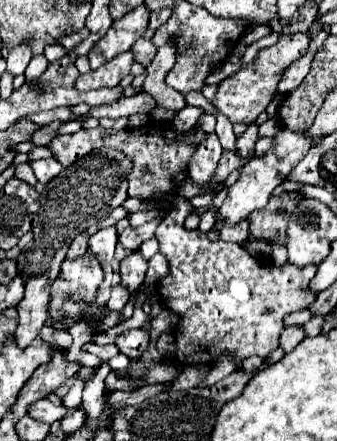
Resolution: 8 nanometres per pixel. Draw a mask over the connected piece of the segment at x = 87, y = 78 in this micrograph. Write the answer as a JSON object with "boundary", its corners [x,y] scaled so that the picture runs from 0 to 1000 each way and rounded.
{"boundary":[[[392,113],[362,118],[356,127],[338,127],[320,145],[297,150],[291,159],[237,168],[226,181],[226,200],[237,200],[237,209],[291,204],[291,200],[338,200],[386,163],[392,145],[398,145],[398,118]]]}

